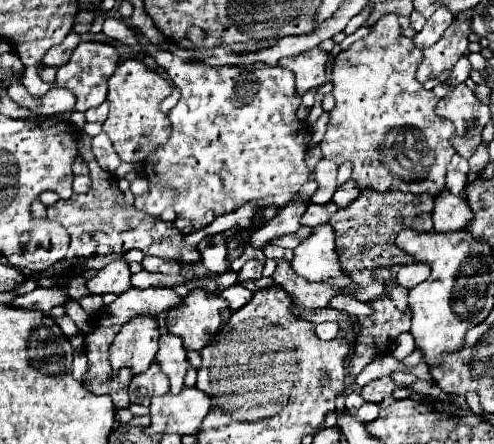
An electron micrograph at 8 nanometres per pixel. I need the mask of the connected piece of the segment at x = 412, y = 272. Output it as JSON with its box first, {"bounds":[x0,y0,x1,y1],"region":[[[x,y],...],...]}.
{"bounds":[396,263,430,289],"region":[[[414,263],[414,265],[406,265],[406,267],[400,267],[398,273],[396,273],[396,281],[406,287],[406,289],[412,289],[414,285],[426,281],[426,277],[430,275],[430,267],[424,265],[424,263]]]}

